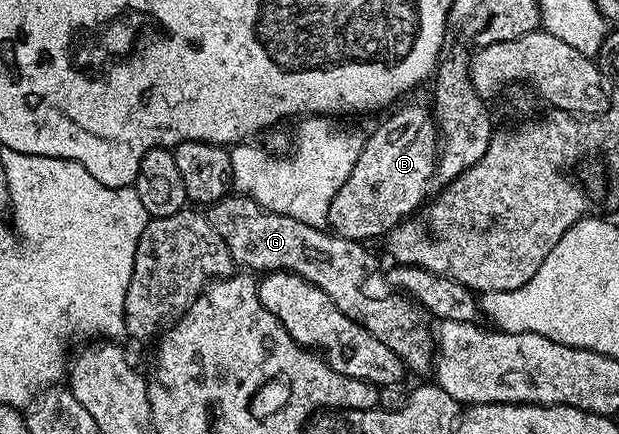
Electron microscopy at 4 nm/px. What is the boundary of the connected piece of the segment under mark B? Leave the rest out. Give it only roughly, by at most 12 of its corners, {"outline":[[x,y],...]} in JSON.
{"outline":[[414,104],[372,133],[330,202],[347,240],[387,237],[434,184],[438,133]]}

